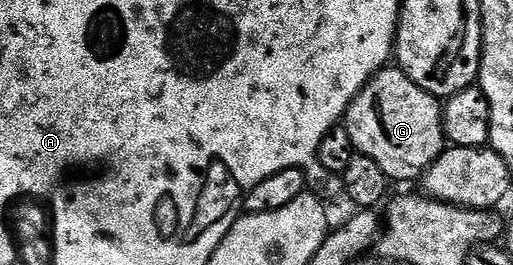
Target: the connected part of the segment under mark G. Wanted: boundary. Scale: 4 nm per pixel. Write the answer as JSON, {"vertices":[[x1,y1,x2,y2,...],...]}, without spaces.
{"vertices":[[400,68,380,70,375,77,361,89,349,109,345,111,343,125,351,136,356,153,367,156,383,168,383,172,394,183,409,182,420,179,426,168,447,148,447,139,443,120,441,119,442,103,433,94,429,94,419,84,415,84]]}

